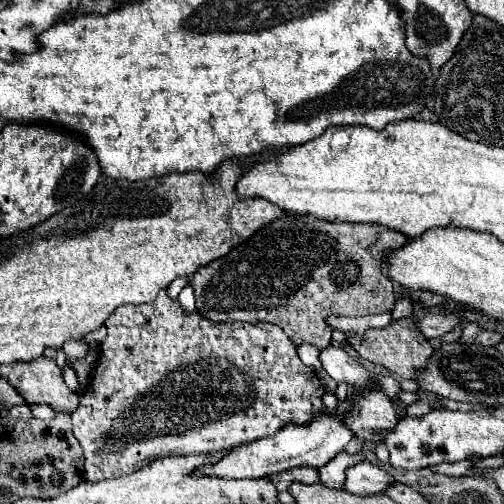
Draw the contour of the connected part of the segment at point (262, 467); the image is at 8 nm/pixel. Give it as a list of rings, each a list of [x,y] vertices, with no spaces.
[[[348,399],[344,401],[344,403],[340,403],[338,405],[338,409],[336,409],[336,413],[334,415],[328,415],[328,413],[322,413],[322,415],[316,415],[306,427],[300,427],[300,425],[288,425],[288,427],[284,427],[282,431],[278,431],[276,435],[270,435],[270,437],[264,437],[264,439],[256,439],[256,441],[252,441],[252,443],[242,443],[242,445],[238,445],[236,449],[232,449],[228,455],[224,455],[216,465],[210,465],[210,467],[204,467],[202,471],[198,471],[198,473],[202,473],[202,475],[218,475],[218,477],[224,477],[224,479],[244,479],[244,477],[262,477],[262,475],[274,475],[274,473],[280,473],[280,471],[284,471],[284,469],[292,469],[292,467],[314,467],[314,469],[320,469],[320,467],[324,467],[330,459],[334,459],[348,443],[350,443],[350,439],[352,439],[352,431],[342,423],[342,417],[344,417],[344,413],[348,411]]]

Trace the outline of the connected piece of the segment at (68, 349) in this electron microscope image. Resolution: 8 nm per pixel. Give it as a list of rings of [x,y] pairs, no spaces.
[[[78,339],[78,341],[66,341],[62,345],[62,351],[66,353],[66,357],[84,357],[86,349],[88,347],[86,347],[86,343],[82,339]]]

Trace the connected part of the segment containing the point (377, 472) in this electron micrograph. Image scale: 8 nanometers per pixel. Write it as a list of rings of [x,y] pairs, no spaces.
[[[362,461],[346,469],[346,489],[356,495],[378,495],[384,493],[394,481],[382,467],[376,463]]]

